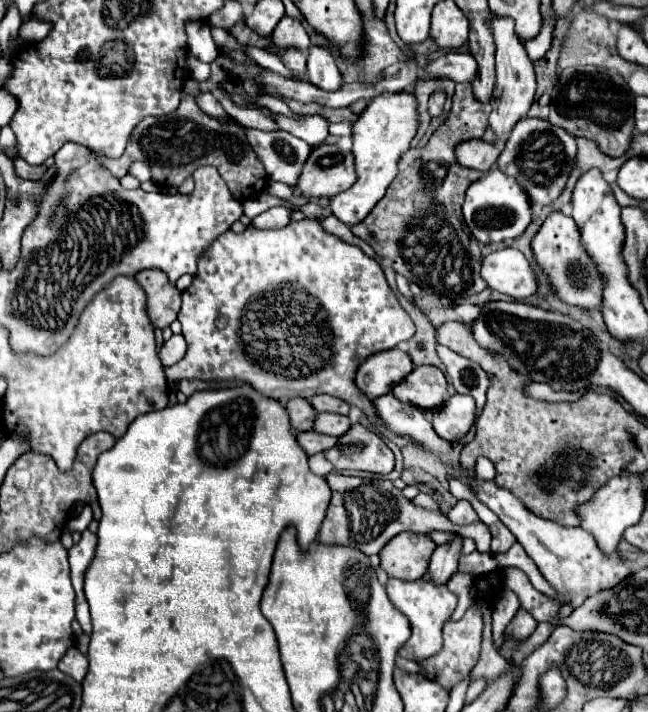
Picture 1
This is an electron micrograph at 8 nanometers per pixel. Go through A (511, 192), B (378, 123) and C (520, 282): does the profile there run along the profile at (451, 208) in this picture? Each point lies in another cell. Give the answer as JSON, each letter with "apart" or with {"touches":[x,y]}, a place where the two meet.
{"A":{"touches":[462,212]},"B":{"touches":[385,191]},"C":{"touches":[481,275]}}

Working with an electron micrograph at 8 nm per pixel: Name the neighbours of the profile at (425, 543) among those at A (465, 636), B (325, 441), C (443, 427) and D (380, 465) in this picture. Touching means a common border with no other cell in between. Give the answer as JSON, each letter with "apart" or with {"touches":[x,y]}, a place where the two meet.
{"A":"apart","B":"apart","C":"apart","D":"apart"}

